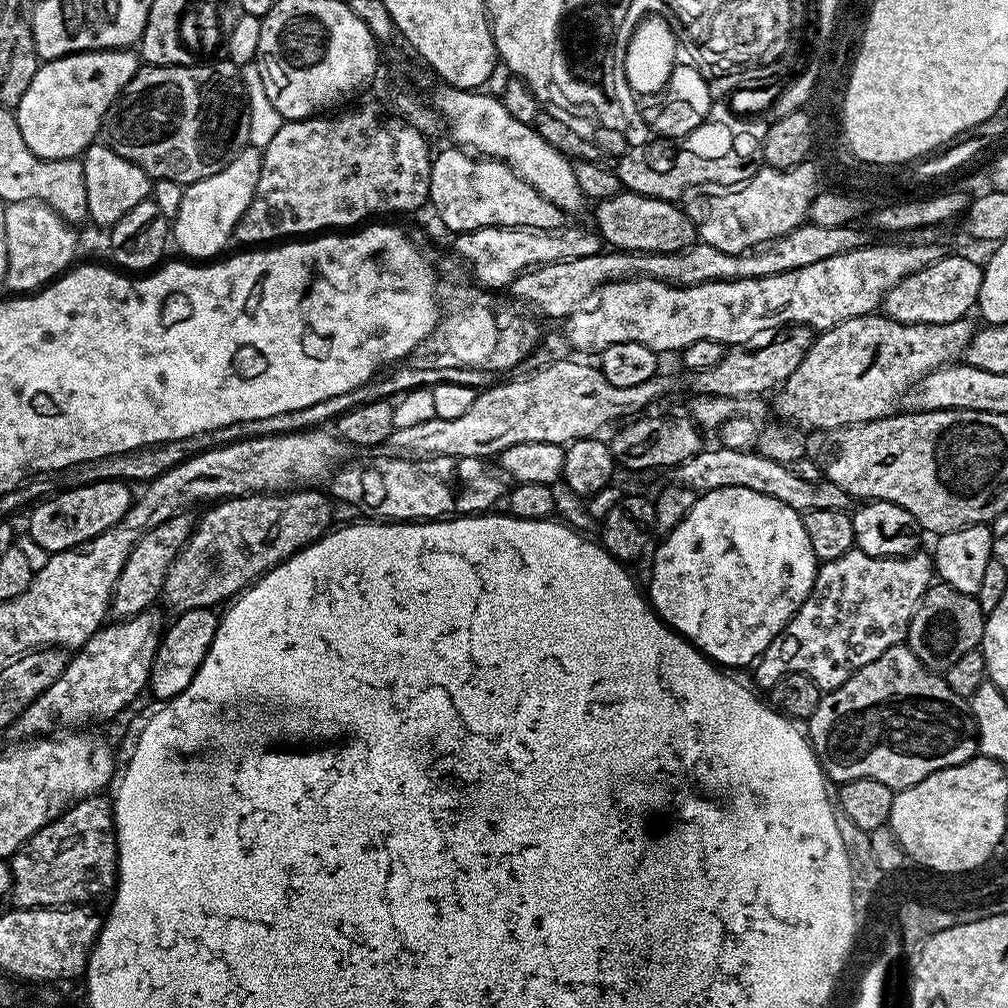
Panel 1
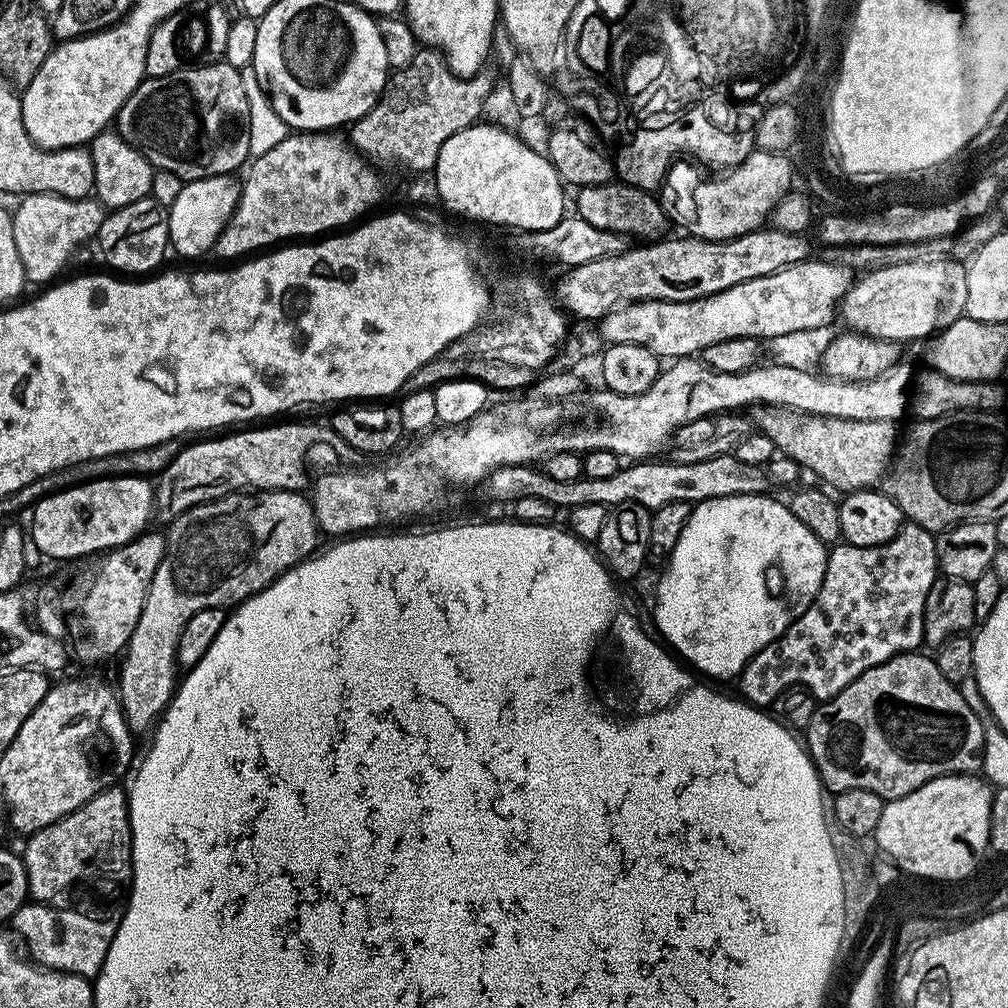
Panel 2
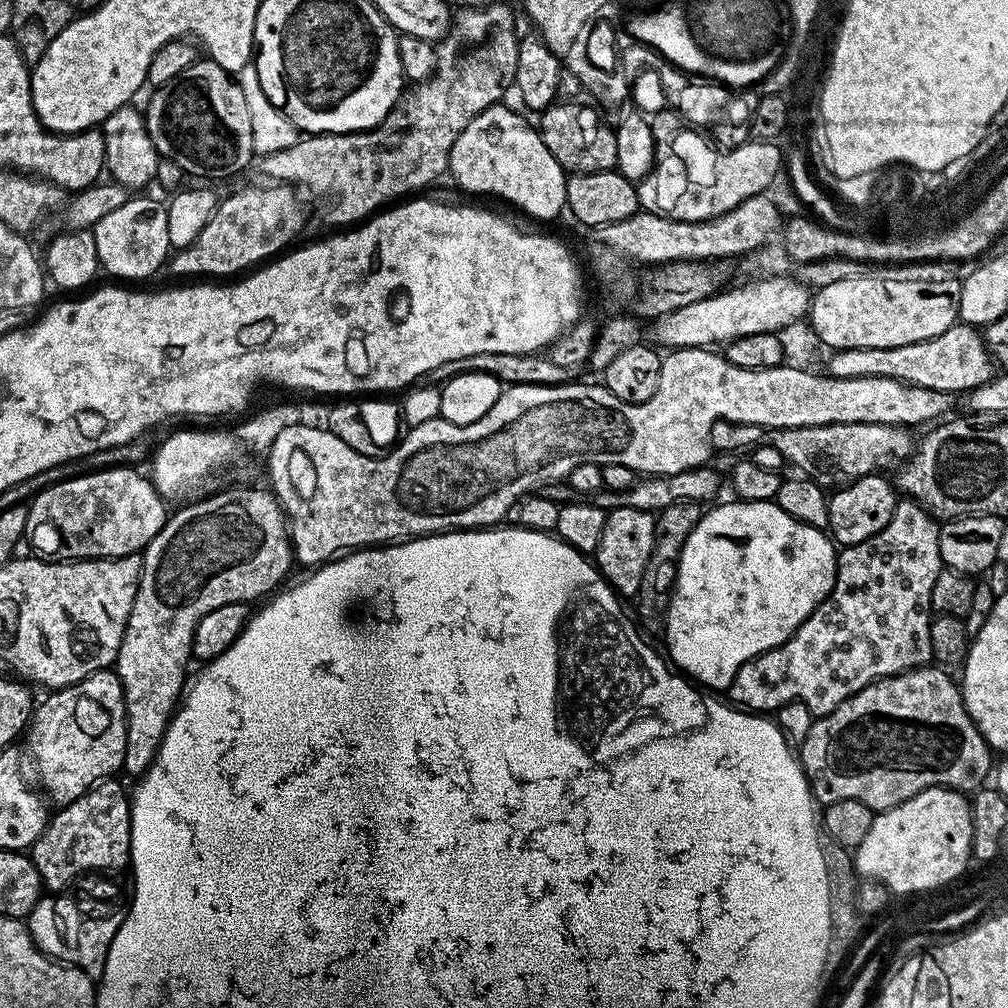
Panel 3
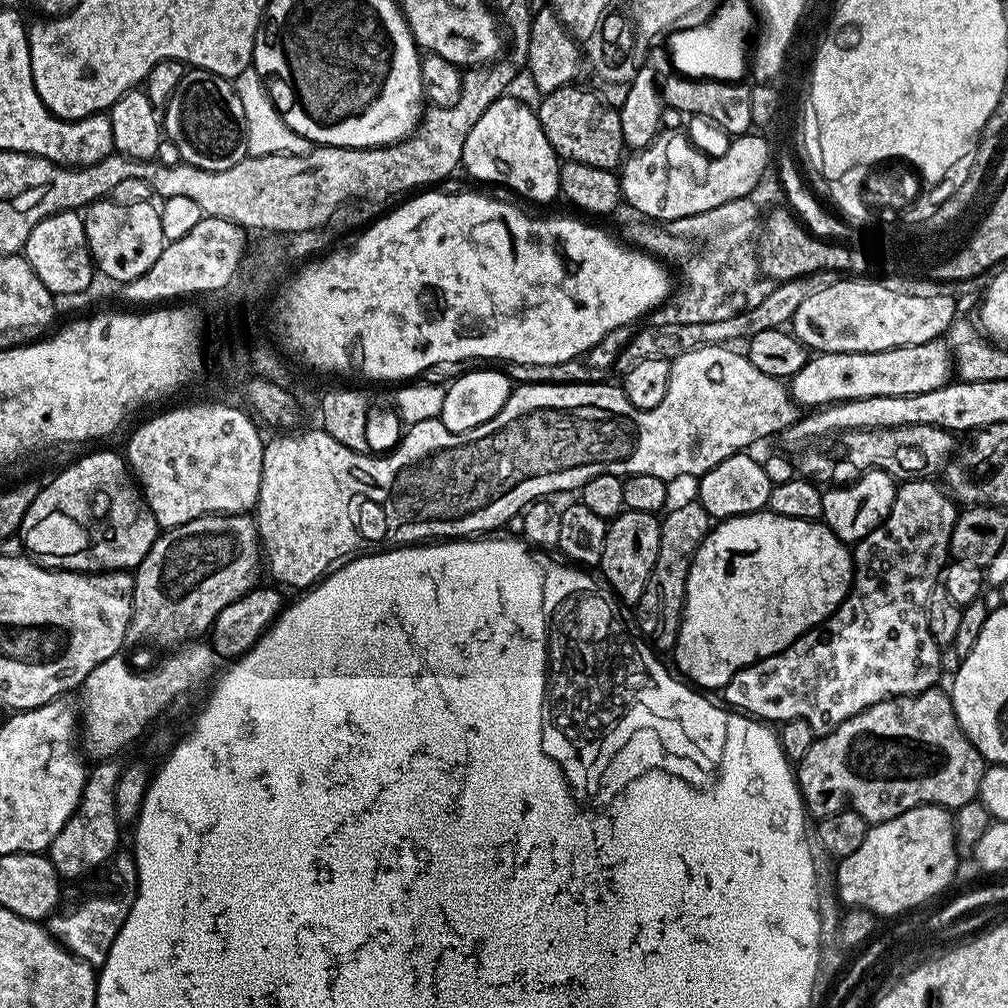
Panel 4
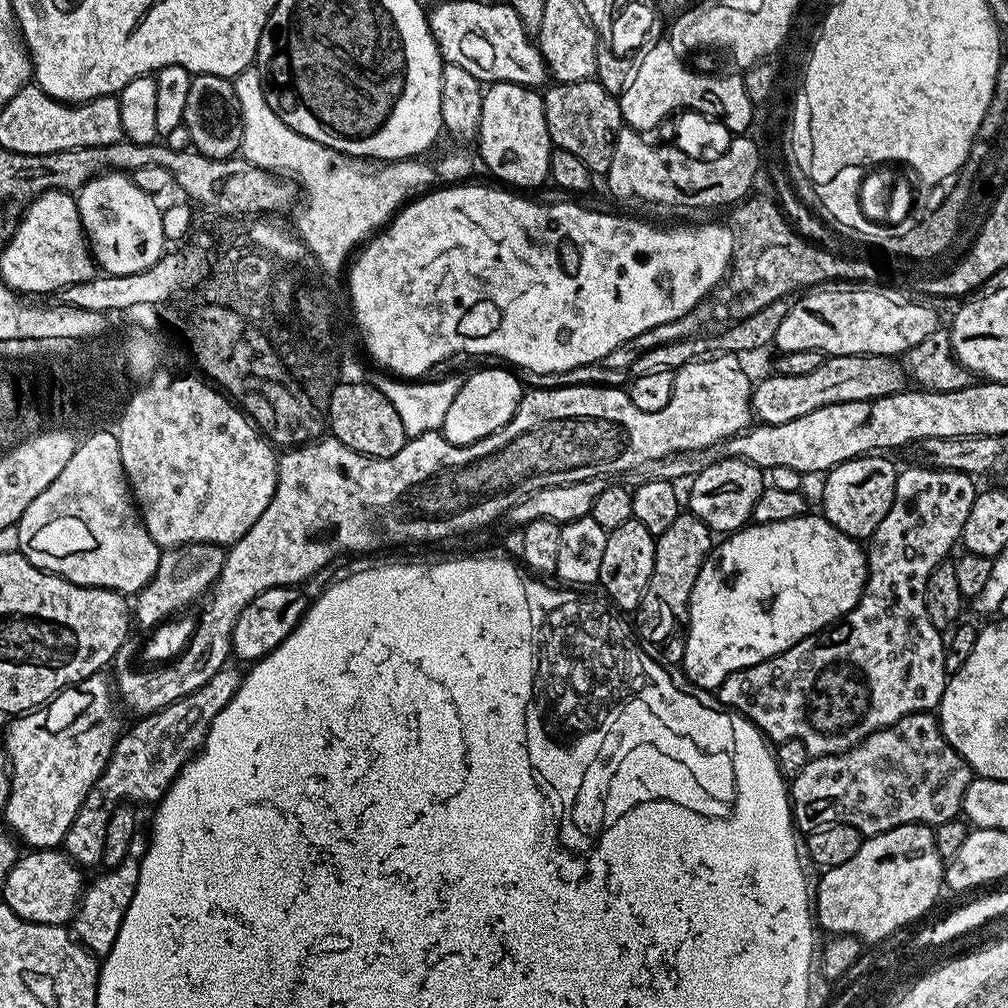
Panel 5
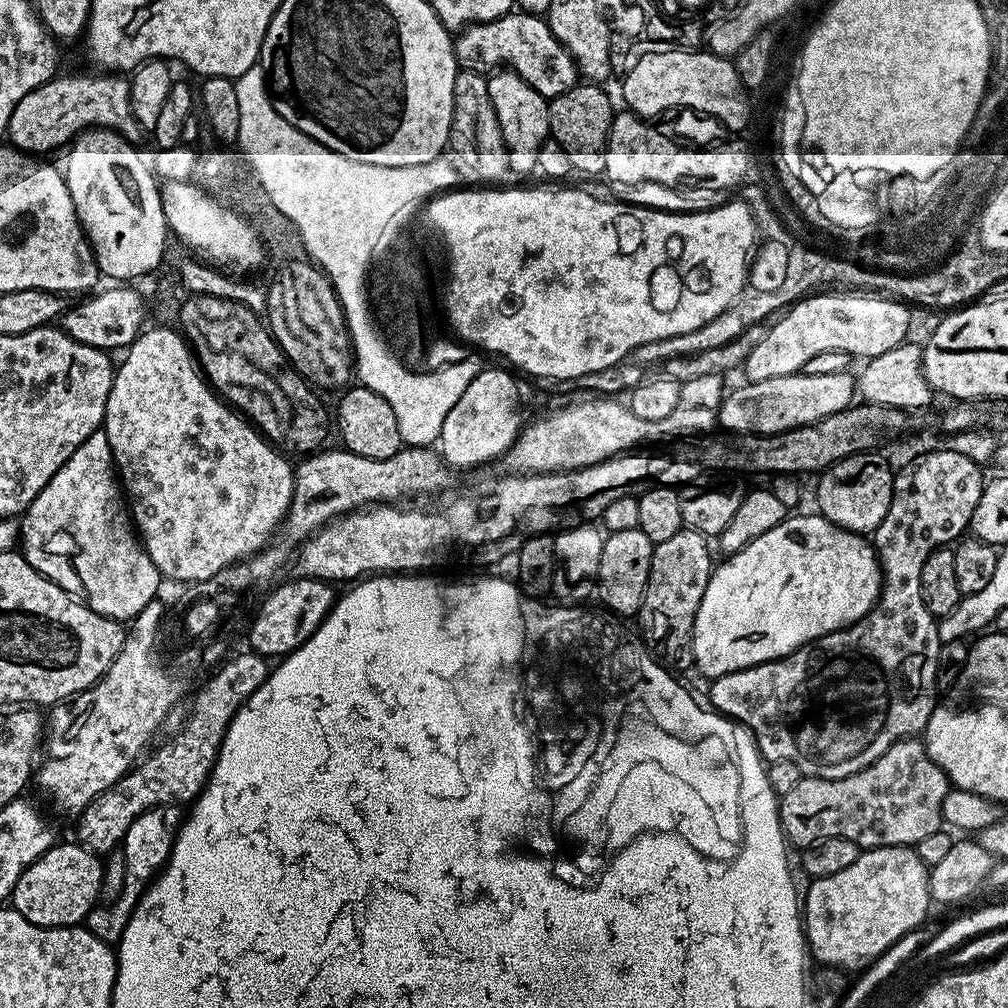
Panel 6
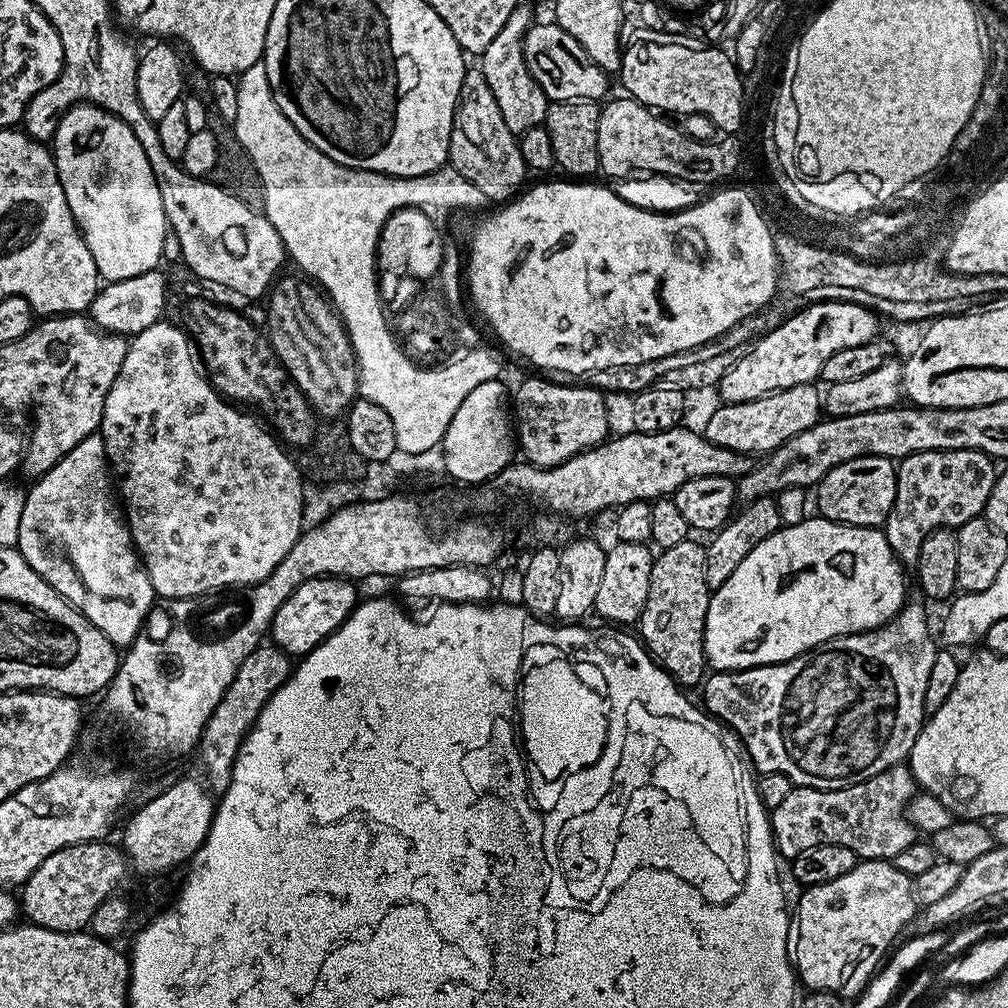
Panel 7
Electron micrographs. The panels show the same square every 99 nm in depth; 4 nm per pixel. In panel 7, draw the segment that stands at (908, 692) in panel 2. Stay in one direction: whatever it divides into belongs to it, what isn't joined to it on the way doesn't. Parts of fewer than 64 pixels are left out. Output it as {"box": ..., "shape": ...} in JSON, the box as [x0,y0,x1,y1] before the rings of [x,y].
{"box":[770,763,918,862],"shape":[[[898,763],[866,782],[842,790],[793,787],[791,794],[770,812],[772,839],[777,853],[791,862],[815,844],[850,846],[860,860],[895,861],[906,846],[917,843],[918,833],[905,812],[917,784],[905,763]]]}

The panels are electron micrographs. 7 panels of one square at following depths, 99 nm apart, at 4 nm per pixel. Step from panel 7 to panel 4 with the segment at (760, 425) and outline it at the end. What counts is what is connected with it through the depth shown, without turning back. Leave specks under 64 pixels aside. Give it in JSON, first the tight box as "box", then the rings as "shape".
{"box":[790,339,954,410],"shape":[[[943,339],[925,344],[907,344],[877,352],[822,352],[813,355],[790,377],[790,391],[797,405],[815,410],[839,404],[842,400],[861,400],[875,396],[913,396],[938,390],[954,376],[952,353]]]}

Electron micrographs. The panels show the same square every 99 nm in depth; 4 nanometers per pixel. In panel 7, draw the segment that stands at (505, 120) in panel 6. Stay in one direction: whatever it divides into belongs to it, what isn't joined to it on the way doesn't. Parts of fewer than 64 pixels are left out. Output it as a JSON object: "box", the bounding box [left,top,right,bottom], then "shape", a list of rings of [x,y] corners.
{"box":[478,2,550,134],"shape":[[[524,2],[517,3],[506,26],[498,30],[494,42],[490,42],[490,46],[486,46],[486,50],[479,57],[478,70],[486,78],[491,92],[494,93],[494,98],[498,98],[498,110],[502,110],[502,118],[506,118],[506,126],[510,126],[510,130],[517,134],[541,127],[550,103],[542,86],[534,82],[524,57],[524,36],[533,23],[534,17],[531,10],[524,5]]]}

